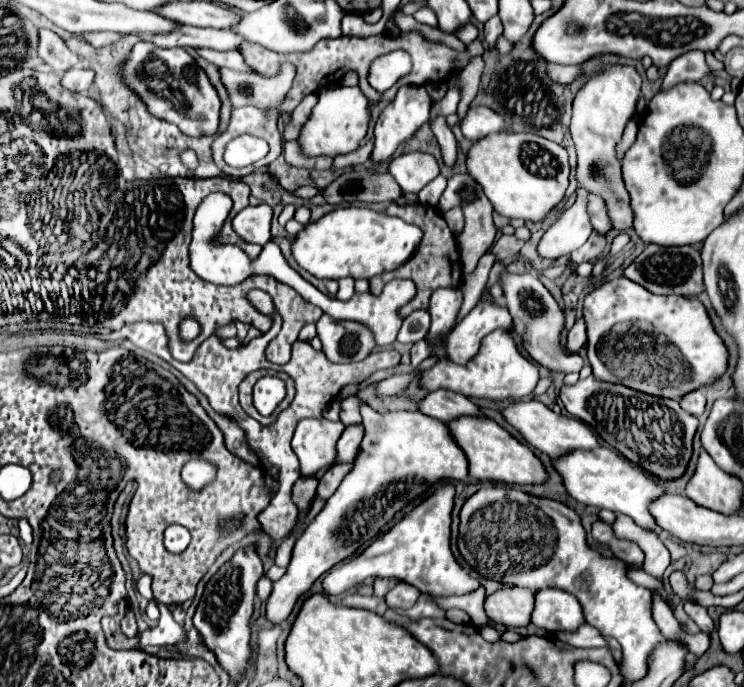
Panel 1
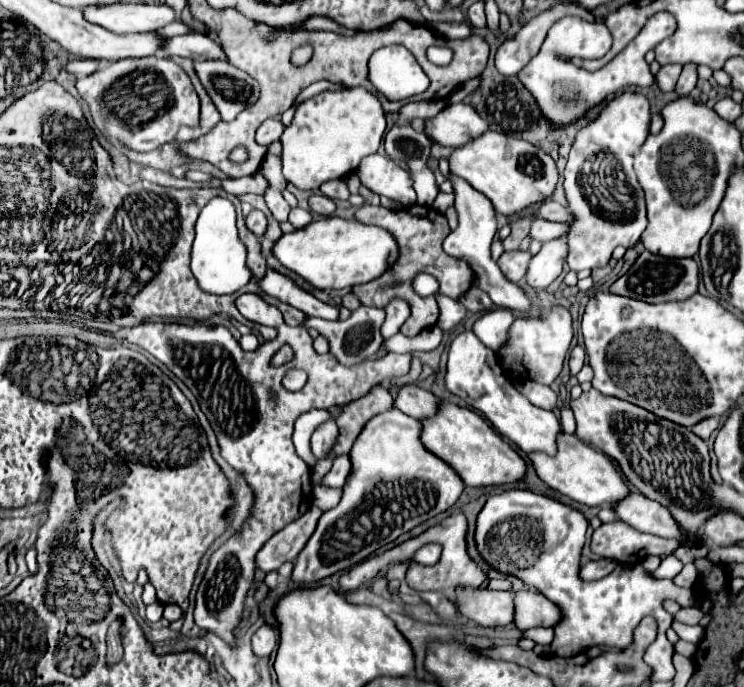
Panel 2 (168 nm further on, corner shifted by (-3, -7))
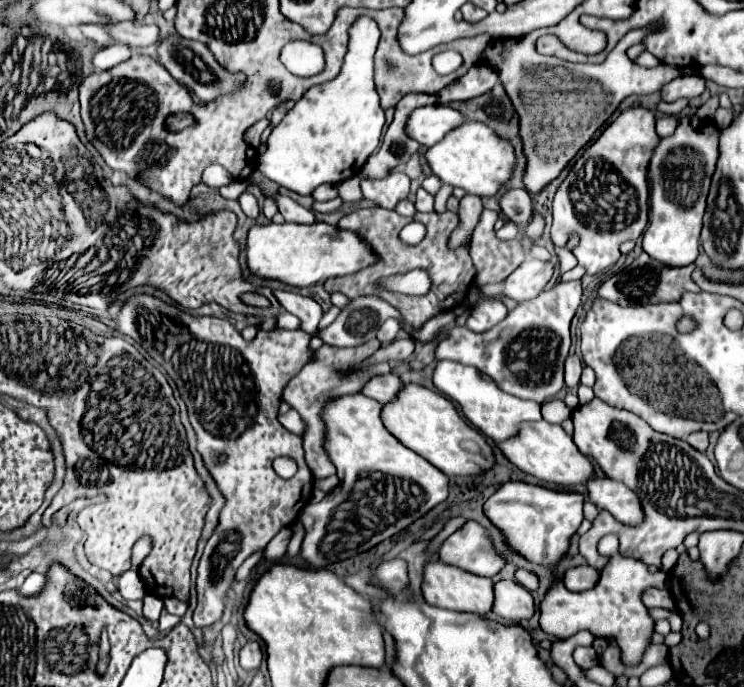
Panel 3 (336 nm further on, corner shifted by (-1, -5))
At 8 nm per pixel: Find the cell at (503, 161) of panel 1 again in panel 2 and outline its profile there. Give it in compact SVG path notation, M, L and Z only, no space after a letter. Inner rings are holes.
M485 131L479 139L471 139L471 143L453 149L449 155L449 171L451 175L465 179L473 189L481 191L501 215L513 215L543 201L557 185L555 161L545 151L523 139L499 135L497 131Z

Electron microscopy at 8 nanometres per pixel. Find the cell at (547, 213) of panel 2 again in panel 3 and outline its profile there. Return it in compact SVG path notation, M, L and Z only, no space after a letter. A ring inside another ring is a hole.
M511 189L499 201L505 215L515 223L527 223L533 217L533 203L529 199L529 193L523 189Z

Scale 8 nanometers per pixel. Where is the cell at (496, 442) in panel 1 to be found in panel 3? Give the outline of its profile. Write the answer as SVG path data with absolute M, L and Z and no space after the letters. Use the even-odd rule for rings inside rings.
M407 383L397 401L383 405L383 421L385 427L397 435L405 447L413 449L421 457L425 457L431 465L441 469L445 475L481 475L497 463L493 449L489 447L487 439L469 425L469 421L461 415L461 411L443 395L429 391L421 385Z

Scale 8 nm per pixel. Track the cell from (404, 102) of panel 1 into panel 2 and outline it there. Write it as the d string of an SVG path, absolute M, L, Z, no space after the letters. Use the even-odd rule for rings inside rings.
M373 153L363 159L357 169L361 185L377 195L385 195L401 201L403 205L415 205L417 193L413 189L413 179L409 171L401 169L395 161L385 155Z

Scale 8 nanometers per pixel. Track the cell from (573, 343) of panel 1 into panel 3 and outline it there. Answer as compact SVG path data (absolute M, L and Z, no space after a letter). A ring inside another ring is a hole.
M569 355L565 361L565 385L567 387L577 387L579 385L579 377L581 377L581 357L579 355Z

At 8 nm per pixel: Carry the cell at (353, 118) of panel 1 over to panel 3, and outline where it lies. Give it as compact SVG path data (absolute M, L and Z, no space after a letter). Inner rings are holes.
M359 17L349 35L349 51L345 55L341 73L329 83L311 87L269 135L267 151L259 157L259 171L265 177L299 195L311 195L323 183L337 185L345 179L355 177L361 171L369 155L379 145L381 129L385 123L385 113L379 105L379 95L373 85L373 53L377 49L377 43L379 43L377 23L369 17Z

